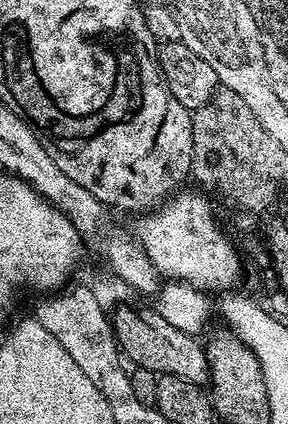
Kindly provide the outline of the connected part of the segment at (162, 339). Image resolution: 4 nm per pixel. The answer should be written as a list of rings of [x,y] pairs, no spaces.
[[[123,306],[111,316],[117,345],[128,354],[138,368],[151,370],[157,375],[177,376],[204,387],[209,381],[209,363],[204,345],[196,335],[179,330],[167,322],[154,308]]]

